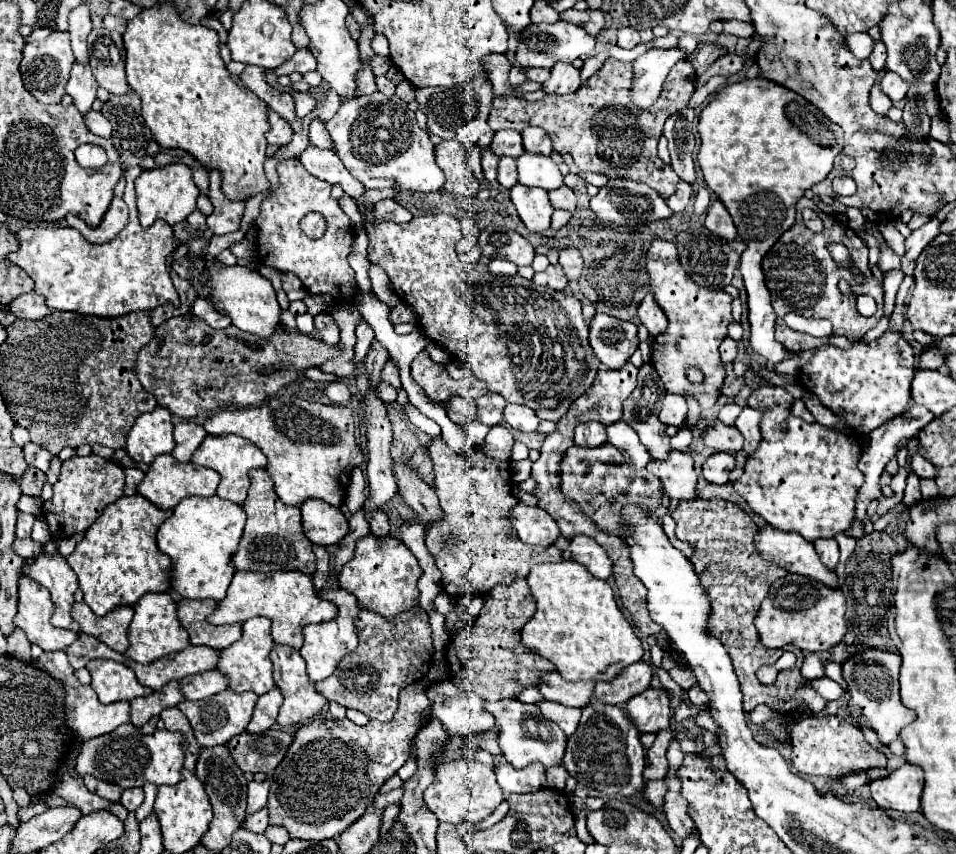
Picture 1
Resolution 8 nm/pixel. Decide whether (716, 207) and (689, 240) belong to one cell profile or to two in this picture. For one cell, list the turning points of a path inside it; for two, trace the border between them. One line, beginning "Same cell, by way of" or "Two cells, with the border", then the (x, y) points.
Two cells, with the border (701, 224), (705, 227), (705, 230), (707, 230), (707, 232), (713, 233), (715, 236), (721, 237), (723, 240), (735, 241), (737, 238)

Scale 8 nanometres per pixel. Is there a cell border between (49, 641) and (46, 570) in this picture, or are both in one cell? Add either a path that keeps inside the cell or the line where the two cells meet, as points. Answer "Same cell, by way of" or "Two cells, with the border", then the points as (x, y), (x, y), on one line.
Two cells, with the border (27, 575), (40, 585), (43, 585), (47, 592), (50, 592), (51, 604), (54, 604), (54, 614), (51, 616), (50, 623), (54, 627), (69, 630)

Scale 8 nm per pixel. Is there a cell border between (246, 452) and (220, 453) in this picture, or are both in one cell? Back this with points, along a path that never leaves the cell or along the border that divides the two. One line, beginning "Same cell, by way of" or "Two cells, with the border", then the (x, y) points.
Same cell, by way of (236, 455)

